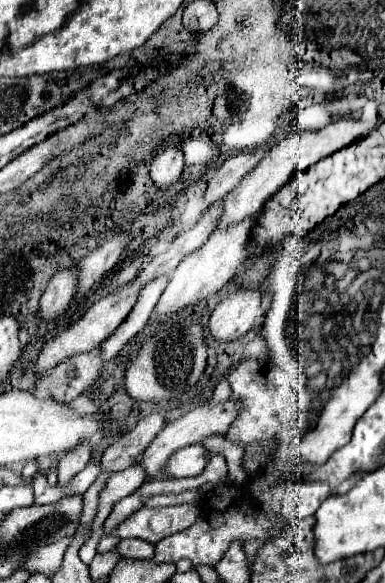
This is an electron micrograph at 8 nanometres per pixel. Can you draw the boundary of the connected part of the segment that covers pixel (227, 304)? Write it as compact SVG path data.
M261 288L229 292L223 300L219 300L209 318L211 336L219 342L229 342L245 336L265 314L261 308L261 296Z

